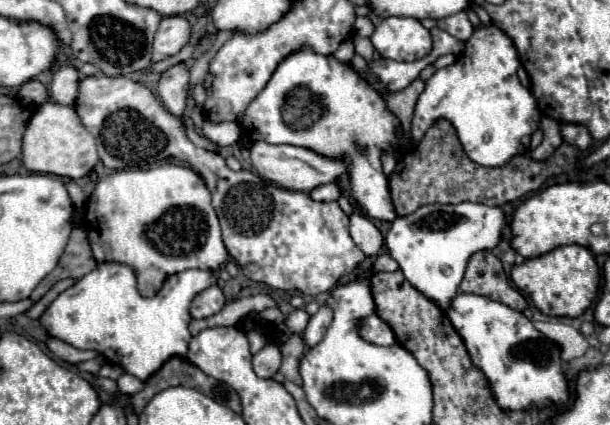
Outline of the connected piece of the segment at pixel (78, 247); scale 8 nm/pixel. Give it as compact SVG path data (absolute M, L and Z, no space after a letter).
M76 227L70 235L70 241L66 245L66 251L64 255L60 257L56 269L52 273L48 273L40 285L34 289L32 293L32 301L38 301L54 283L58 283L60 279L66 279L66 277L84 277L86 273L90 273L94 267L98 265L98 261L94 259L92 255L92 249L88 245L88 239L86 239L86 231Z

